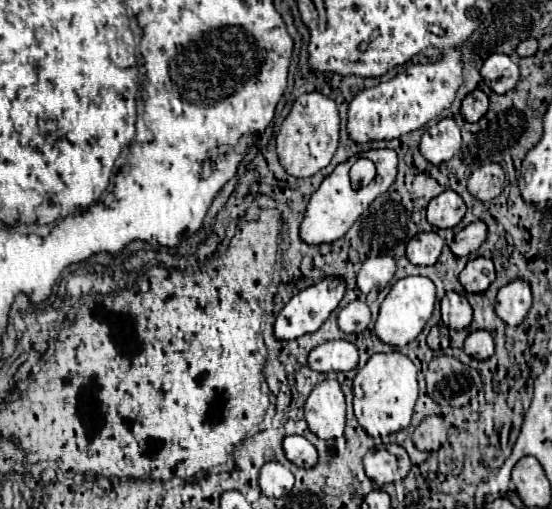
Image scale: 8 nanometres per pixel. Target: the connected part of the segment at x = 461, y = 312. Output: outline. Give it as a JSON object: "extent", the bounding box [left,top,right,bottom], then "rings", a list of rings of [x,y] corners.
{"extent":[442,293,472,329],"rings":[[[446,293],[442,299],[442,321],[448,329],[466,329],[472,321],[472,307],[464,295]]]}

